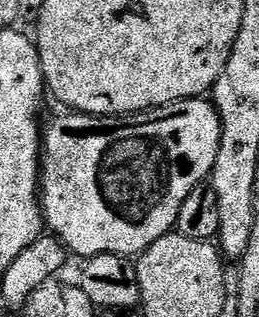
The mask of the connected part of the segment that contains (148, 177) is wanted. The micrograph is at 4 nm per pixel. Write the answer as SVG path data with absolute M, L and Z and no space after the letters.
M191 97L189 101L175 101L169 105L163 105L157 109L148 109L145 113L129 113L126 117L95 117L89 113L73 113L71 111L61 112L61 117L56 117L52 122L47 122L46 130L42 135L42 208L44 210L44 220L47 228L50 230L51 236L56 237L64 245L65 250L69 254L77 253L80 259L87 259L90 257L97 257L103 253L113 253L119 257L126 257L129 259L135 258L137 255L149 249L158 239L162 239L167 233L173 232L176 229L176 220L182 211L182 203L186 203L186 195L190 195L190 191L194 191L194 187L205 184L212 176L212 168L218 159L218 151L220 150L220 116L216 110L215 104L211 100L201 99L199 97Z

